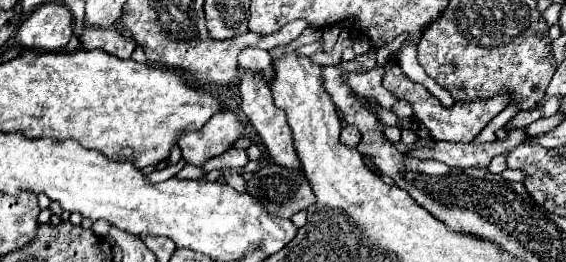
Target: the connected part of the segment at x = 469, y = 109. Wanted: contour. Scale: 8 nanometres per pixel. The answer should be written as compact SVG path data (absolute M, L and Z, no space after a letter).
M400 51L392 53L386 63L386 89L396 97L396 99L404 99L412 105L412 111L414 111L414 119L420 121L430 137L434 137L436 141L454 141L454 143L470 143L508 103L510 103L510 91L500 91L498 95L494 95L492 99L484 99L484 101L456 101L452 107L444 107L440 105L440 101L428 93L428 89L424 85L418 85L414 81L410 81L400 65L396 63L396 57L398 57Z

